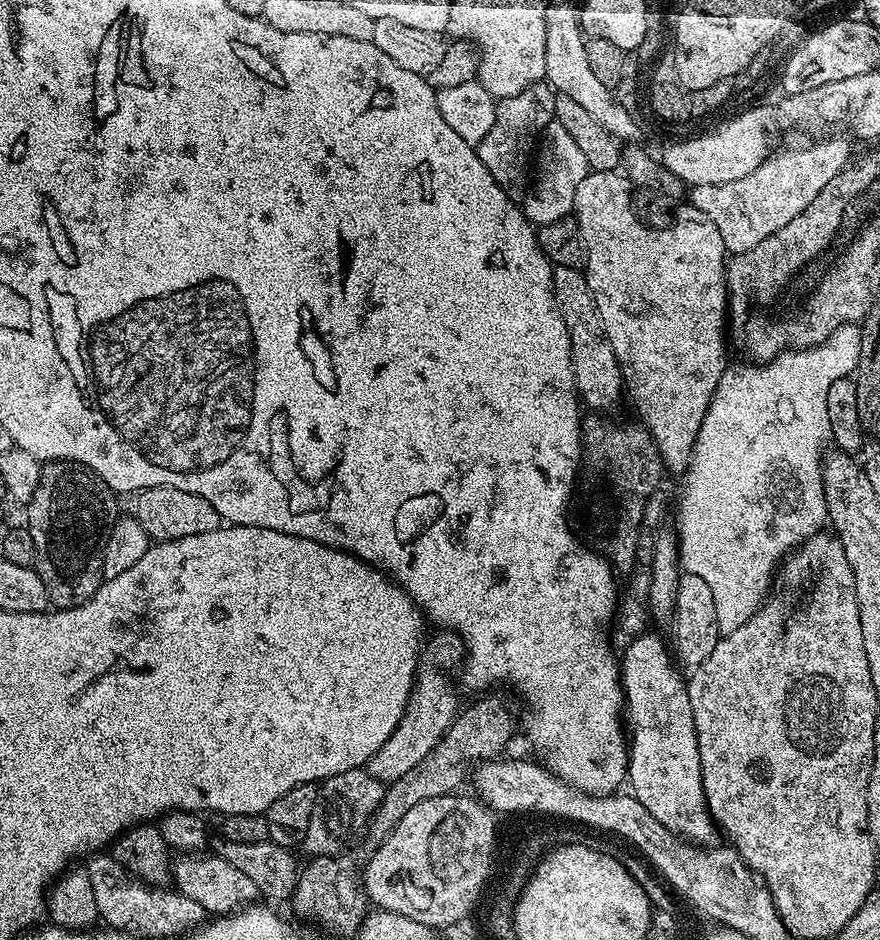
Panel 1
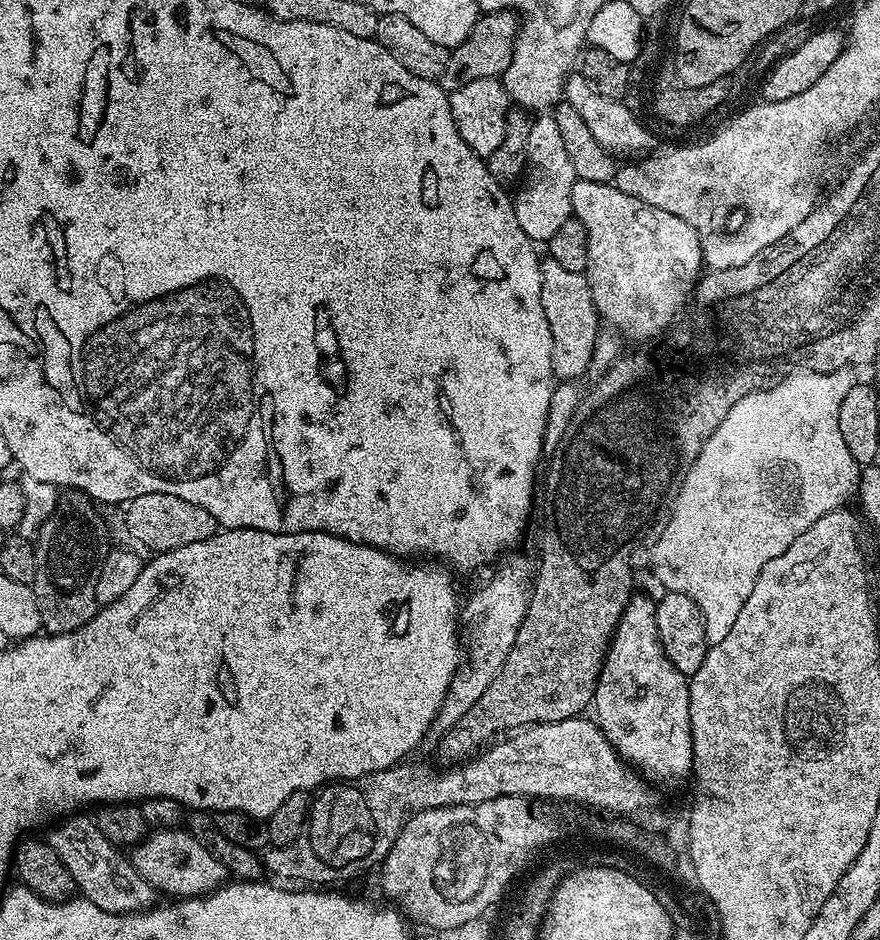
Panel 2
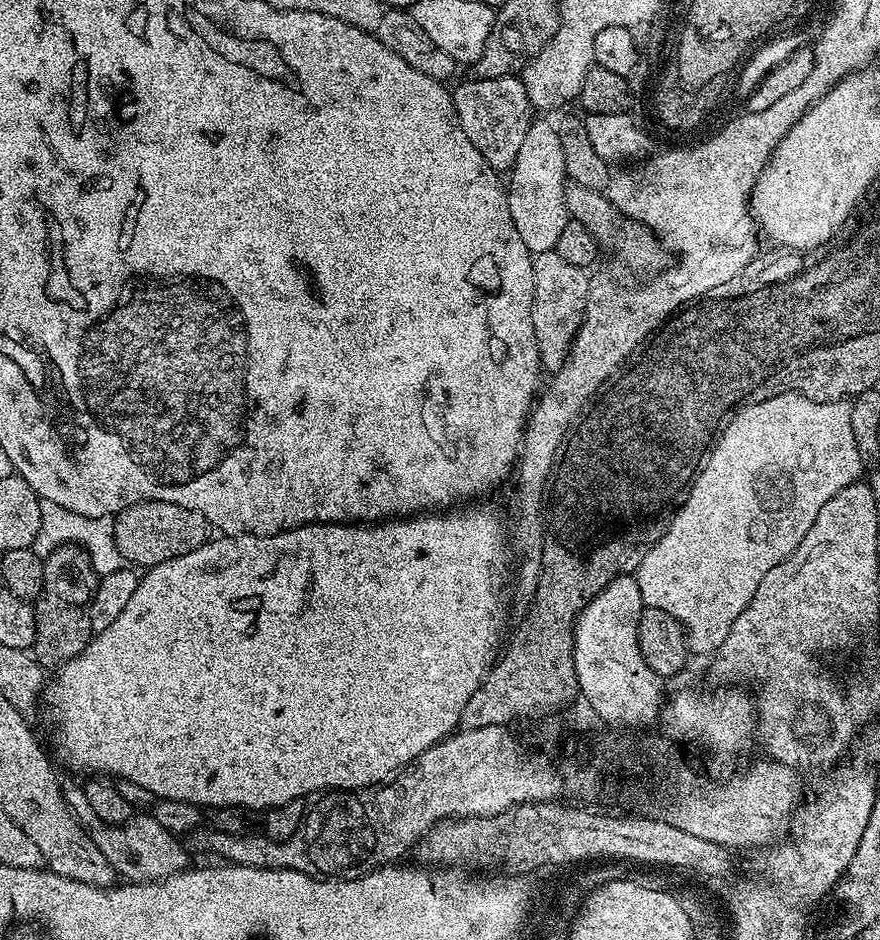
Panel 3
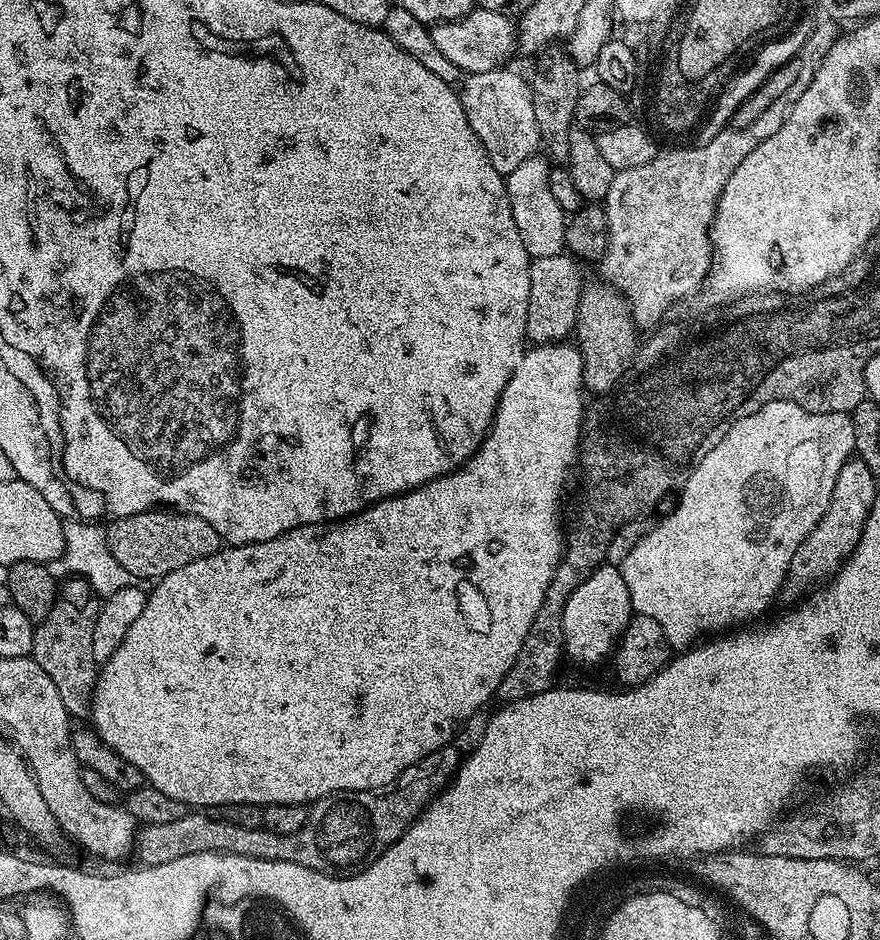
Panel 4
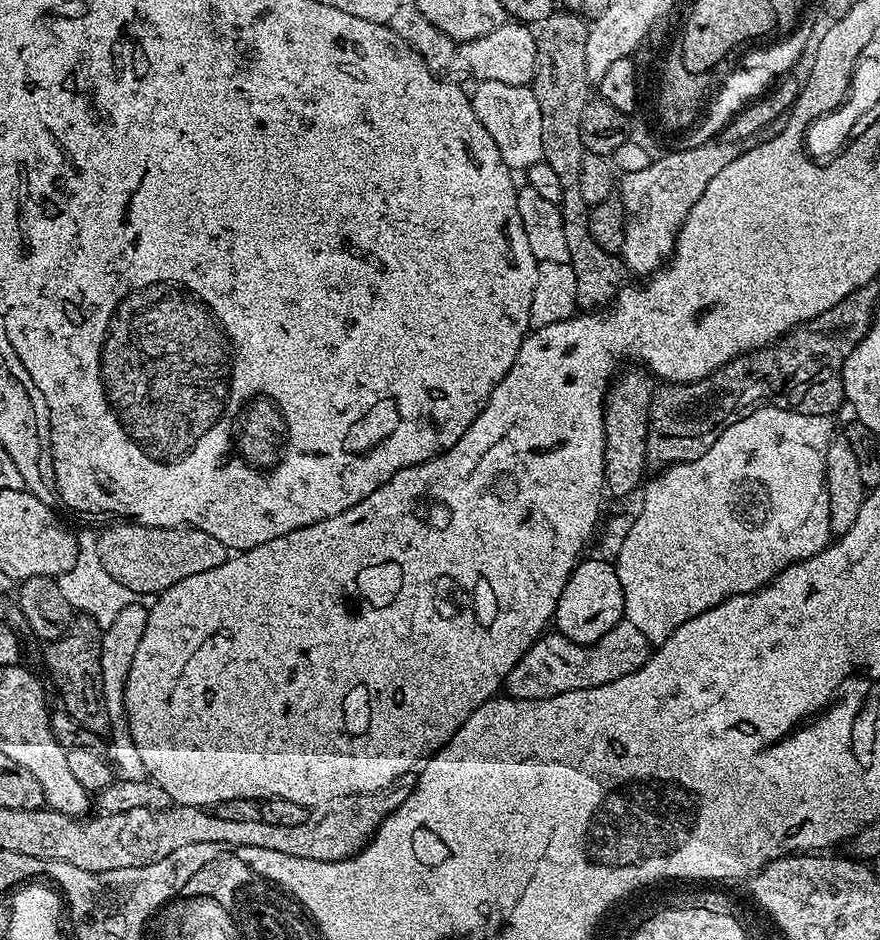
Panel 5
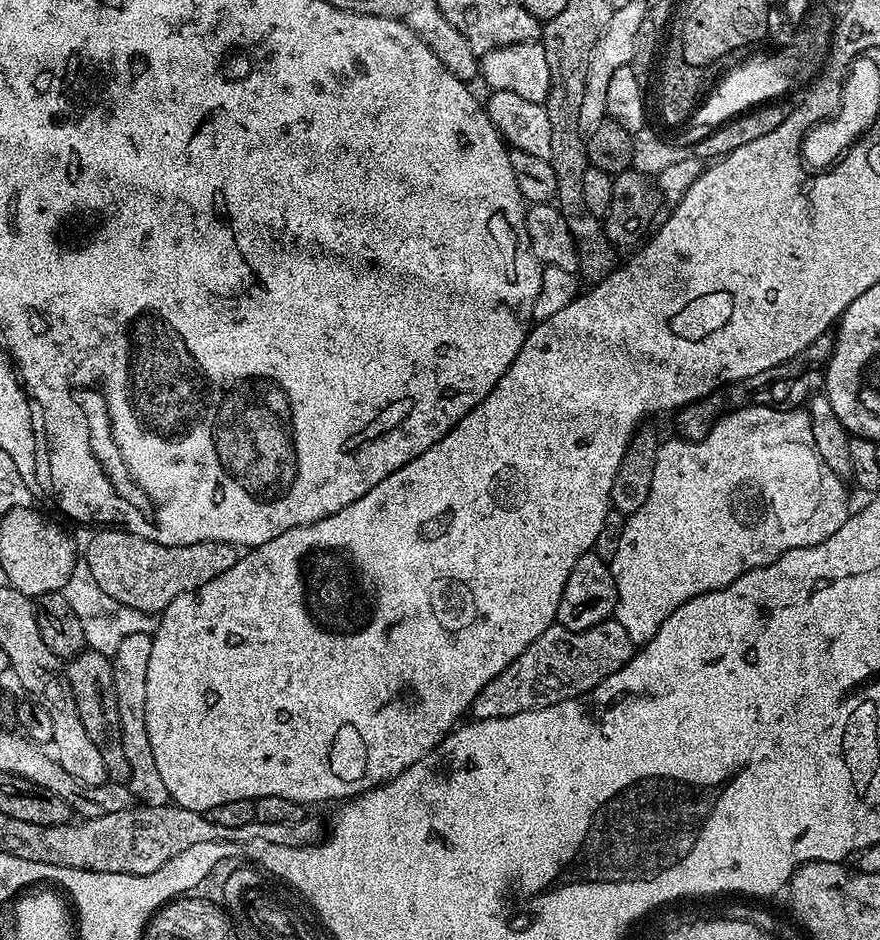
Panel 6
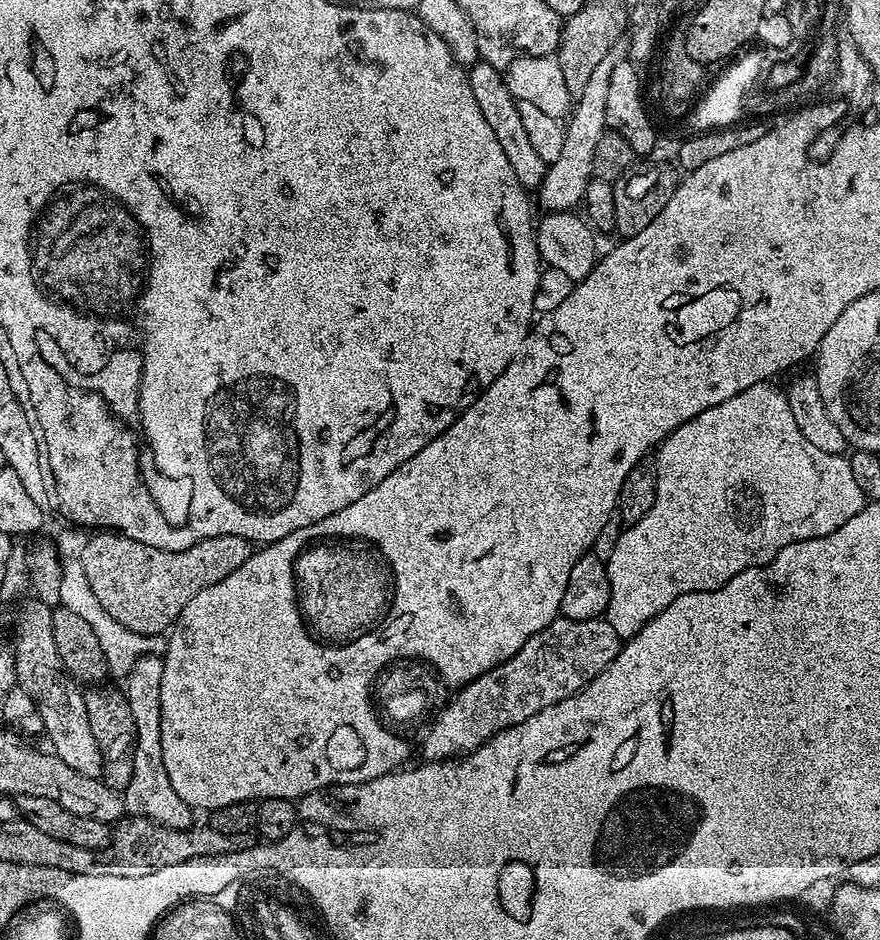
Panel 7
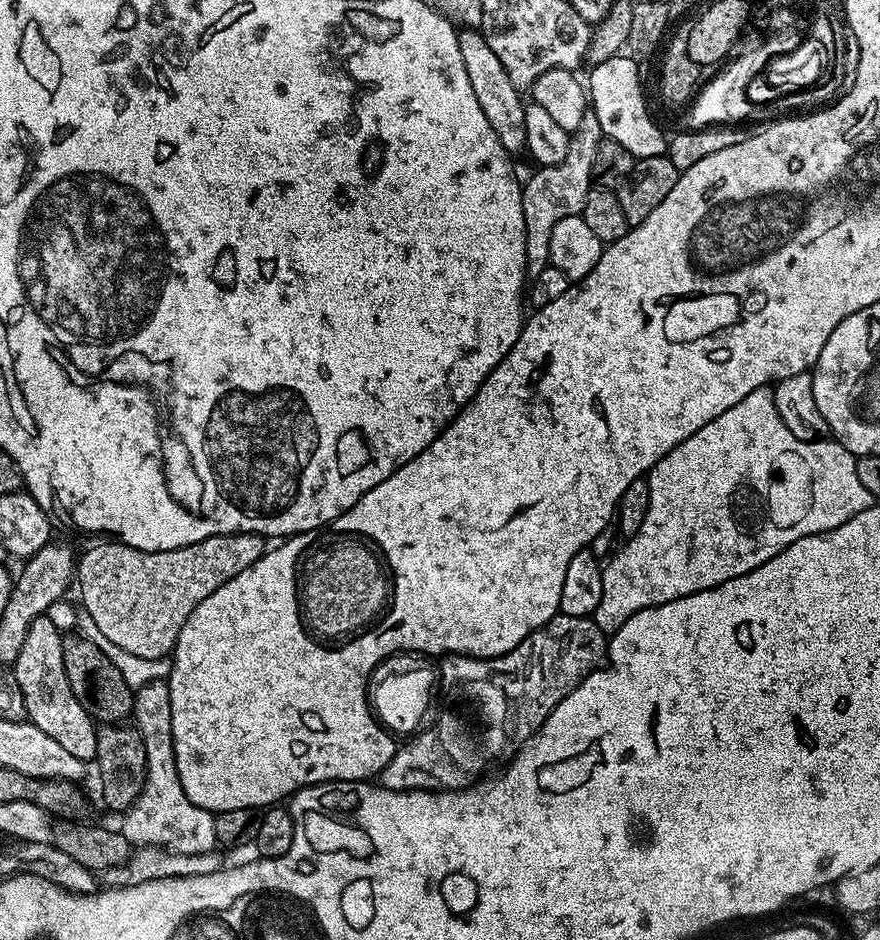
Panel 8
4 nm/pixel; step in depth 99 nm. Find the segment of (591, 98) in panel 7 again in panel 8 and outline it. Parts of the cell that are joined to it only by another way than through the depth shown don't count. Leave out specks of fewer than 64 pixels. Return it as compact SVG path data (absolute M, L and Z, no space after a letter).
M591 110L585 111L578 130L570 134L570 146L566 150L566 158L549 168L540 166L529 180L523 181L524 197L522 198L522 214L526 218L526 258L528 259L528 276L537 276L544 268L549 267L550 232L562 218L570 218L583 213L586 206L586 194L594 187L594 154L598 154L598 146L602 133L598 126L598 118Z

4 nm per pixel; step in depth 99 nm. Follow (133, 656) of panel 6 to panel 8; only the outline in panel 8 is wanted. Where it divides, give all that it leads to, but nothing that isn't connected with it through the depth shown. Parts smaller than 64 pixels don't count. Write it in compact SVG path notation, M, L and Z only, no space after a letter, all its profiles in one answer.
M167 679L152 680L135 689L131 719L142 734L142 746L146 746L146 774L142 794L123 813L118 829L132 846L164 848L178 854L202 854L211 852L218 841L214 830L215 815L202 806L194 806L182 790L178 778L178 766L174 762L174 729L170 726L170 690Z

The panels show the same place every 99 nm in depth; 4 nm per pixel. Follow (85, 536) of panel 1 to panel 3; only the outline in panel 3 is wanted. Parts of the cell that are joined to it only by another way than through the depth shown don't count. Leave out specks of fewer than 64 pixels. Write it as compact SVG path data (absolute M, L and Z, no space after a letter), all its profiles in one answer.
M79 544L58 546L44 562L44 589L40 599L35 601L36 642L34 655L45 665L59 666L73 660L92 639L90 606L94 602L100 576L92 565L90 554Z

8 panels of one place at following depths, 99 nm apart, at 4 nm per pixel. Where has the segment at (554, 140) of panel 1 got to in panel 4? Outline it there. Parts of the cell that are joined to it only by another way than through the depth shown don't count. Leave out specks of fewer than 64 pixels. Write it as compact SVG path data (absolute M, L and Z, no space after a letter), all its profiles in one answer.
M537 154L526 158L526 162L522 162L522 166L518 166L518 170L514 170L506 178L510 210L514 214L514 226L518 226L518 234L522 234L522 242L532 260L554 258L565 251L566 210L558 206L558 201L550 191L551 173L549 161L543 155Z

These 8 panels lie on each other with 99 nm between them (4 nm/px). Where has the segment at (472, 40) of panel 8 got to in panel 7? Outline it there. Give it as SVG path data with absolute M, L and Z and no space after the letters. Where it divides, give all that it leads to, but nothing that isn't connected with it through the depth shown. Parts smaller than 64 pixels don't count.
M477 62L467 69L470 90L474 90L474 102L478 102L478 110L482 110L482 118L494 130L494 138L498 138L498 146L502 146L502 154L506 154L506 162L514 170L520 185L526 190L538 190L548 173L546 162L538 158L526 129L522 126L522 118L518 115L518 102L510 94L504 81L504 72L493 64Z

